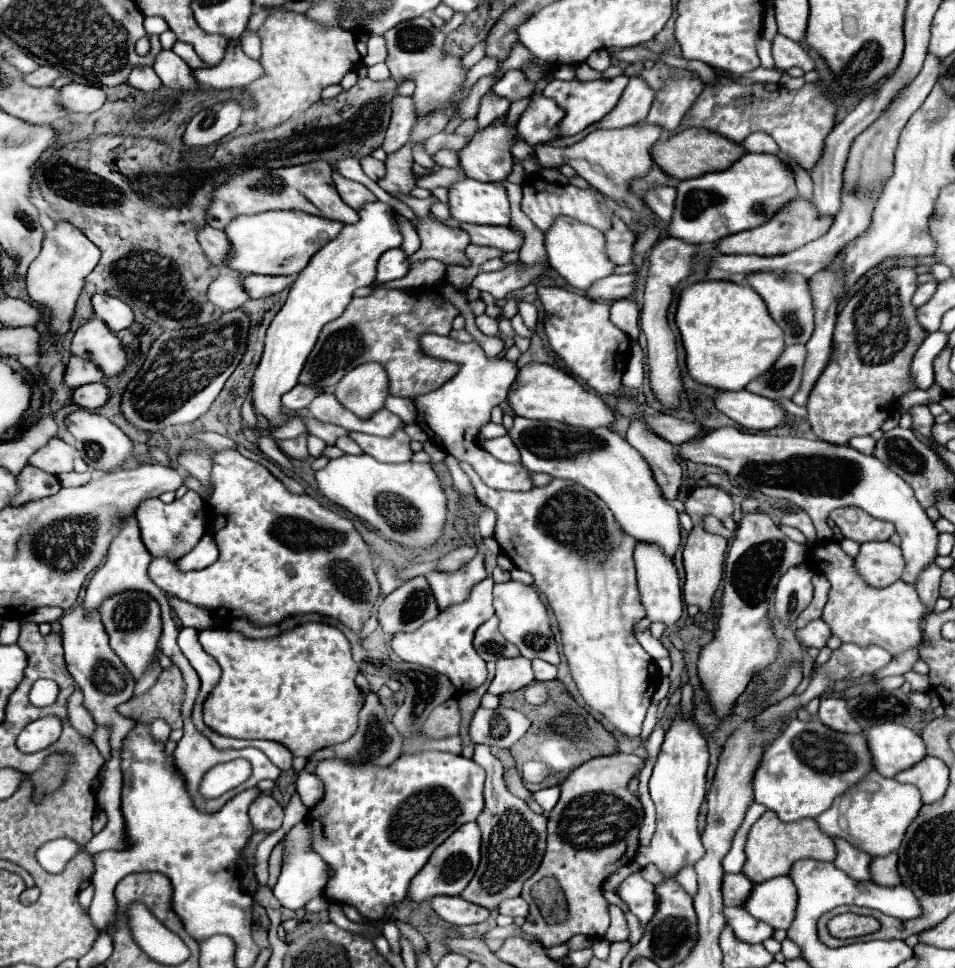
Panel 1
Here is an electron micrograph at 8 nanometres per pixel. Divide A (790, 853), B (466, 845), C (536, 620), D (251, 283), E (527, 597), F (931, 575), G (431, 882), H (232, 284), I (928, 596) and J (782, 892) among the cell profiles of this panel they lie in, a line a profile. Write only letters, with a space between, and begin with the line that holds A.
A
B G
C E
D
F I
H
J

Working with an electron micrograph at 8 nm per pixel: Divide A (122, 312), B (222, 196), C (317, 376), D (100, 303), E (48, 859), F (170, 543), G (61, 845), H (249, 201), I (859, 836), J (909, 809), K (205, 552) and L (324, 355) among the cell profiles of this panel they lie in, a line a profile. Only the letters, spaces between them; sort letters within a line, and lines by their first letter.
A D
B H
C L
E G
F
I J
K

